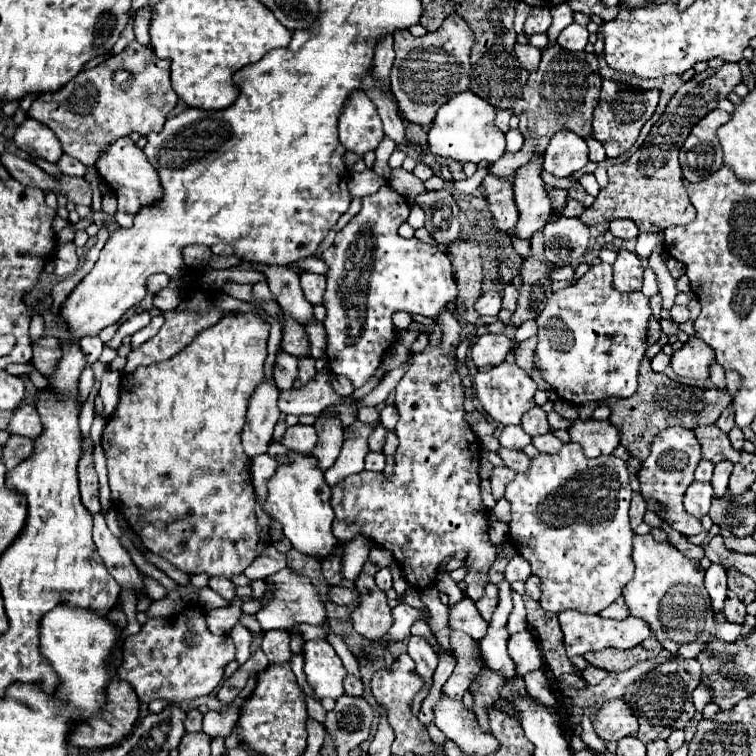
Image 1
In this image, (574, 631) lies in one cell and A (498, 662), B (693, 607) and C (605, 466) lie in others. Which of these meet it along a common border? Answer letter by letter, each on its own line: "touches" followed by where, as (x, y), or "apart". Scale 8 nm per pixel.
A: apart
B: touches (645, 621)
C: touches (579, 611)

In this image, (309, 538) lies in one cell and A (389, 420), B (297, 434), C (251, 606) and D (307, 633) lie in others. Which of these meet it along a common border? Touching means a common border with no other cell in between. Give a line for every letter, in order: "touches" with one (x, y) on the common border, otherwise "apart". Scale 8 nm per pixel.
A: apart
B: touches (301, 452)
C: apart
D: apart

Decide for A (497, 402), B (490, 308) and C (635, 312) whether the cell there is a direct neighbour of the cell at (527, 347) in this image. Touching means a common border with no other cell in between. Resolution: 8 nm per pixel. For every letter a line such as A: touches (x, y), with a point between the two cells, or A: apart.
A: touches (527, 373)
B: apart
C: touches (534, 361)

